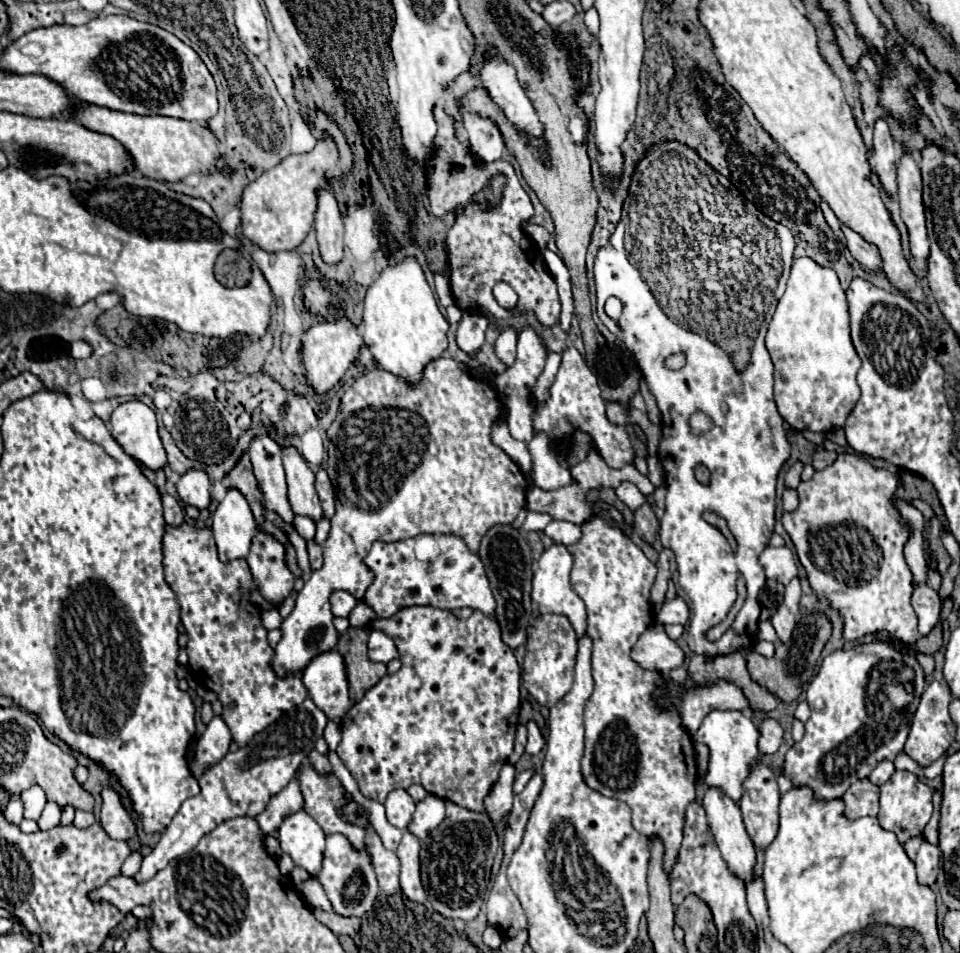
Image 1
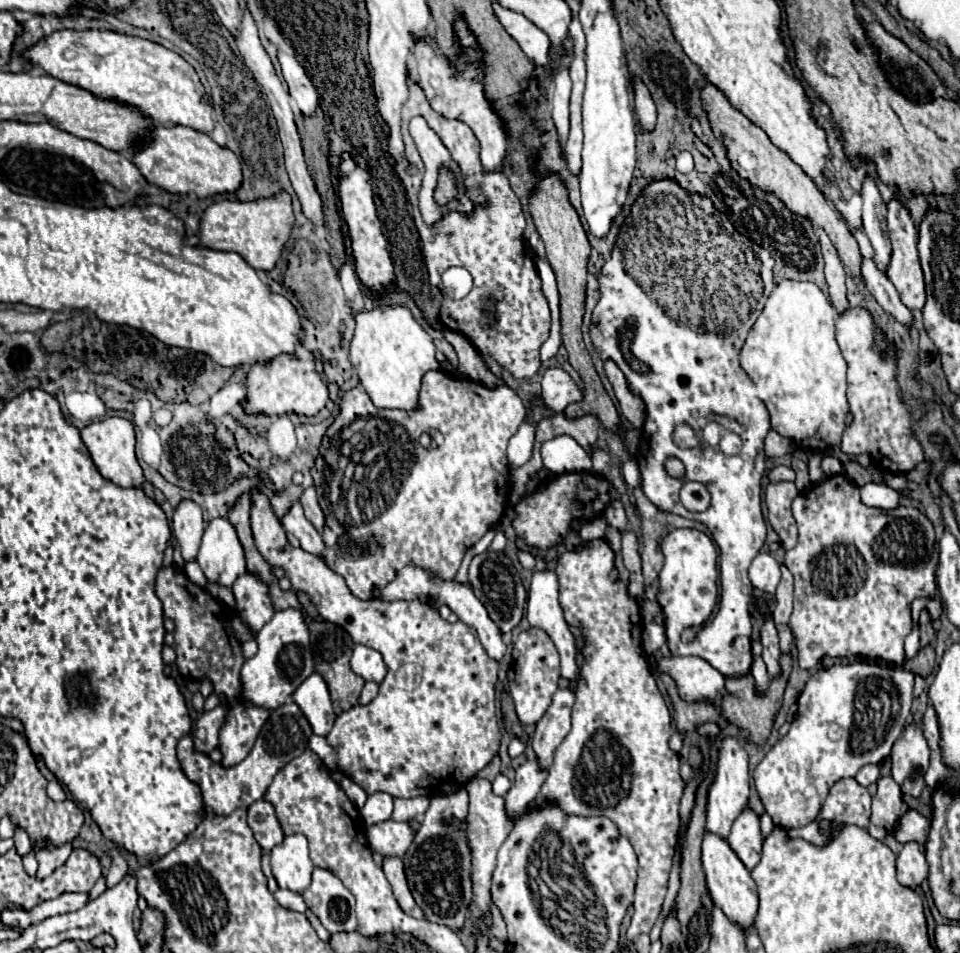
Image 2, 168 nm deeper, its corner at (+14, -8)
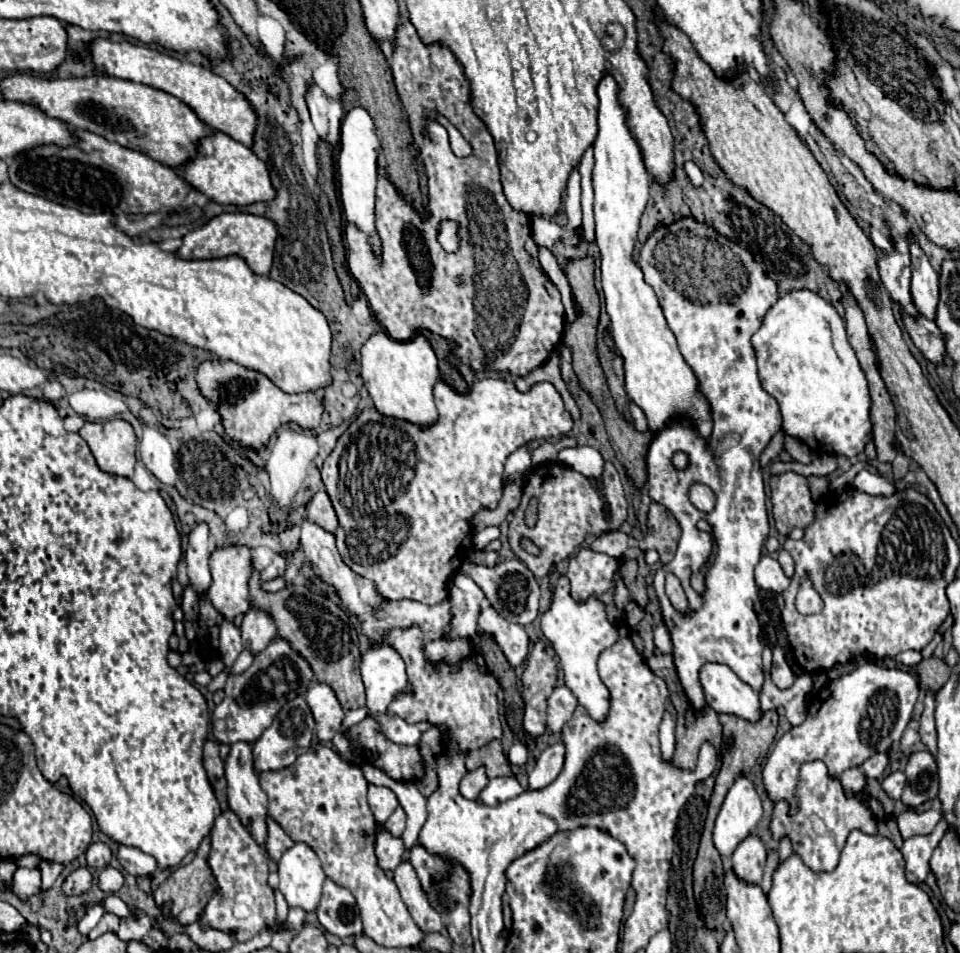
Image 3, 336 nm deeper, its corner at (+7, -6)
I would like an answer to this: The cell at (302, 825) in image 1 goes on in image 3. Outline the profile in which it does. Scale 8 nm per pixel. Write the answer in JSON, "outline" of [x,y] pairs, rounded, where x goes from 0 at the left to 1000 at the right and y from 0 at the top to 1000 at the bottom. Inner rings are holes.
{"outline":[[[307,885],[291,903],[291,935],[301,952],[328,956],[334,943],[339,916],[328,893],[318,885]]]}

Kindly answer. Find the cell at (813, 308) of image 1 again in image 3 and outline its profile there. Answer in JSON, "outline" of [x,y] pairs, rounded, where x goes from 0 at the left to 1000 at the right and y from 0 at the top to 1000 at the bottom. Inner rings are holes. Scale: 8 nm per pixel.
{"outline":[[[843,303],[820,307],[801,324],[793,345],[782,358],[789,370],[793,404],[814,427],[816,452],[828,461],[834,461],[847,475],[878,477],[884,482],[899,475],[901,467],[909,461],[907,417],[901,391],[882,358],[880,339],[870,322]]]}

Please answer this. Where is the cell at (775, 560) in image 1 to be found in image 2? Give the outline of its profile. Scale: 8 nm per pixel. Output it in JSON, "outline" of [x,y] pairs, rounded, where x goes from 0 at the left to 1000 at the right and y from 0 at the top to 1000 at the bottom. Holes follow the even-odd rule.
{"outline":[[[798,578],[790,580],[781,593],[781,610],[788,618],[806,622],[810,612],[813,612],[813,591]]]}

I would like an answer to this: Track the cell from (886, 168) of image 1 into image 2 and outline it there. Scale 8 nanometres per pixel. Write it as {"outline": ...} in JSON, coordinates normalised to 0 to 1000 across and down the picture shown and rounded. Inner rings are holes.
{"outline":[[[902,184],[898,192],[898,230],[900,230],[900,244],[904,247],[908,261],[910,261],[910,274],[915,282],[923,282],[927,272],[927,249],[923,238],[923,213],[913,196],[910,186]]]}

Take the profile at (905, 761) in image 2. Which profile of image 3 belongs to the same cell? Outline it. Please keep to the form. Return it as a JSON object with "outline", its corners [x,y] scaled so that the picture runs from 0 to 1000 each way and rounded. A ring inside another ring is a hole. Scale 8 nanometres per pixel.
{"outline":[[[968,788],[951,790],[943,805],[945,824],[941,830],[941,845],[945,847],[957,847],[964,841],[976,838],[976,801],[974,794]]]}

